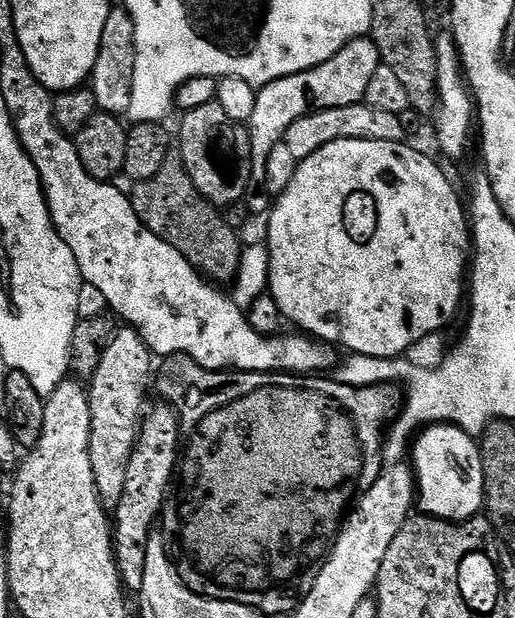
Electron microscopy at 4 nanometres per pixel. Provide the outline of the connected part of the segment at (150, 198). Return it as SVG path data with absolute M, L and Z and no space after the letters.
M168 153L161 168L149 180L134 183L129 197L131 207L137 212L143 229L161 236L165 244L173 244L189 264L204 278L215 284L230 284L241 262L243 246L240 235L229 225L226 217L197 192L193 180L185 172L178 153Z

